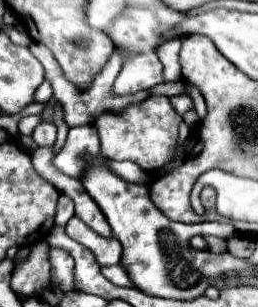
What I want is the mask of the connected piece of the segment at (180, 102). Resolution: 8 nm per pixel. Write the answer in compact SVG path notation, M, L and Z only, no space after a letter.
M178 94L178 96L172 96L172 98L170 98L170 102L172 102L172 106L174 106L174 110L176 110L178 114L184 114L186 110L190 110L190 108L194 106L188 94Z

